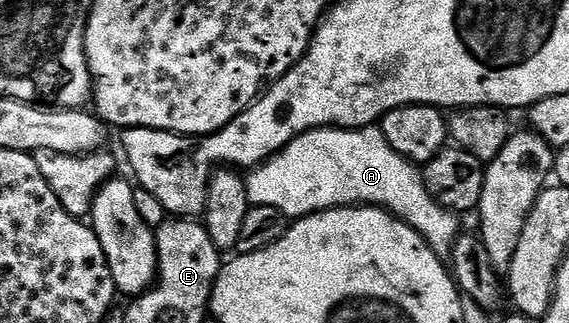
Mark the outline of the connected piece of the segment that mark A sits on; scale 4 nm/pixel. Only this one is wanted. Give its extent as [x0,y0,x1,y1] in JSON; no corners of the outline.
[245,127,462,259]

